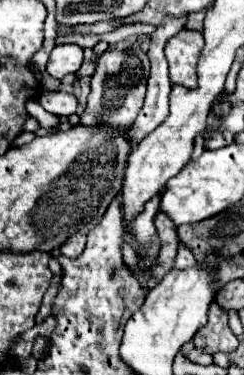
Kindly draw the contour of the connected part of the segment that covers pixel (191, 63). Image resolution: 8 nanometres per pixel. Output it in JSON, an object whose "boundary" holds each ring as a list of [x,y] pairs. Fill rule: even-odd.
{"boundary":[[[183,29],[175,37],[171,37],[165,45],[165,57],[169,61],[171,81],[189,89],[197,85],[197,59],[203,49],[201,31]]]}

